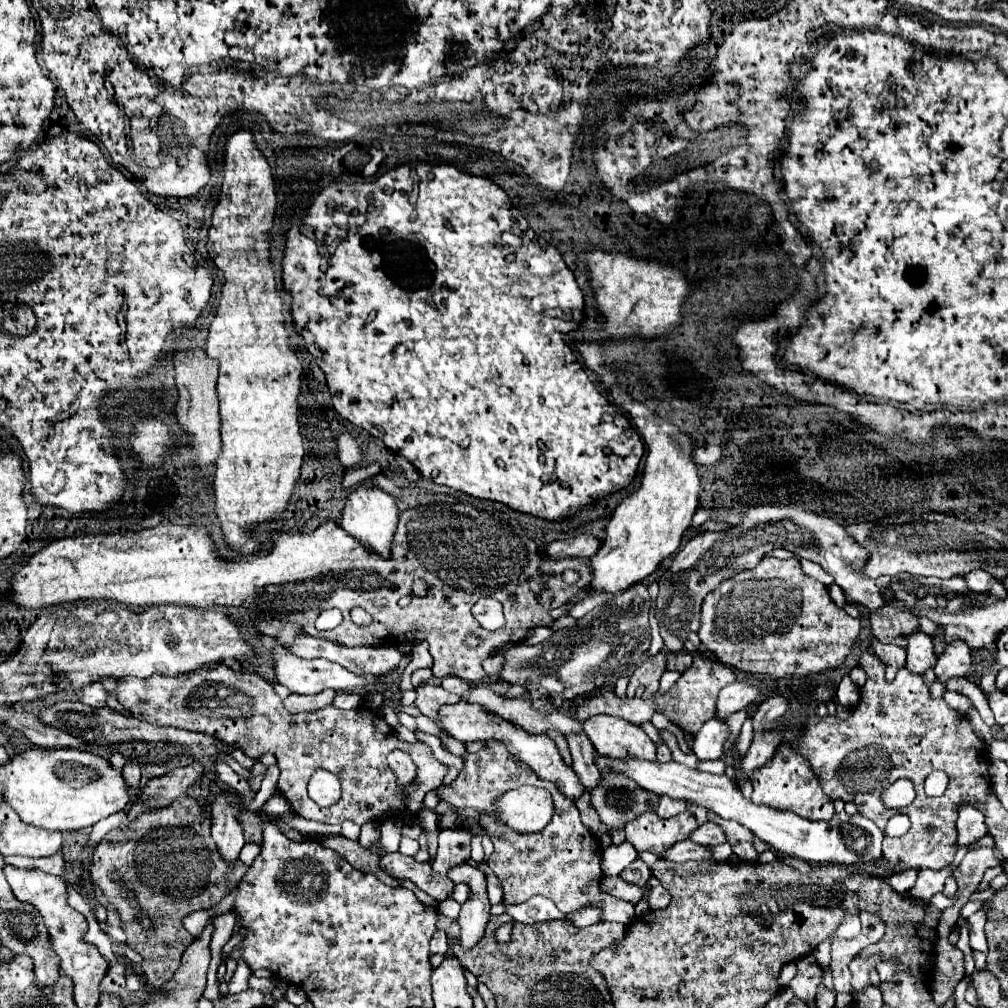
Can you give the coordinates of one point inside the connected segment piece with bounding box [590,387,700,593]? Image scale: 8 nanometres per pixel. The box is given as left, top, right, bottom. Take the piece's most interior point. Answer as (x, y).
(647, 527)

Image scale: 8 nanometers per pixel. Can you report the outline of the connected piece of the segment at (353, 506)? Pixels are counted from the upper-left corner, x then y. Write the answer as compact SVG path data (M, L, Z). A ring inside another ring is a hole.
M360 485L360 489L352 491L346 497L346 507L342 513L342 529L354 539L358 539L358 543L364 543L362 547L366 547L366 551L372 551L374 555L380 555L382 559L390 559L390 545L396 533L398 515L400 513L396 509L394 497L390 497L382 489Z

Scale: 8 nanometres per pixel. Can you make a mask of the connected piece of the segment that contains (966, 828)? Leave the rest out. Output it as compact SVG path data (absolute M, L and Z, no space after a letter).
M960 803L956 827L958 827L958 847L972 845L988 833L982 811L978 811L978 807L970 803Z

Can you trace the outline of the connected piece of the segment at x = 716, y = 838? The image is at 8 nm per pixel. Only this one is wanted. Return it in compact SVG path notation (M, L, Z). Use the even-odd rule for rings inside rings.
M708 821L704 823L702 827L698 827L692 837L690 837L694 843L698 845L706 845L706 847L712 847L712 845L720 845L720 843L726 843L726 833L722 831L720 825Z

